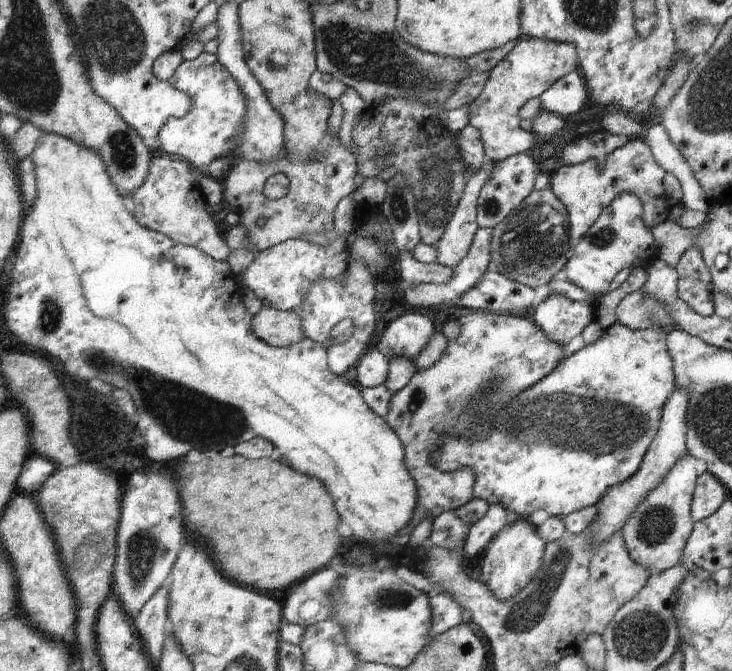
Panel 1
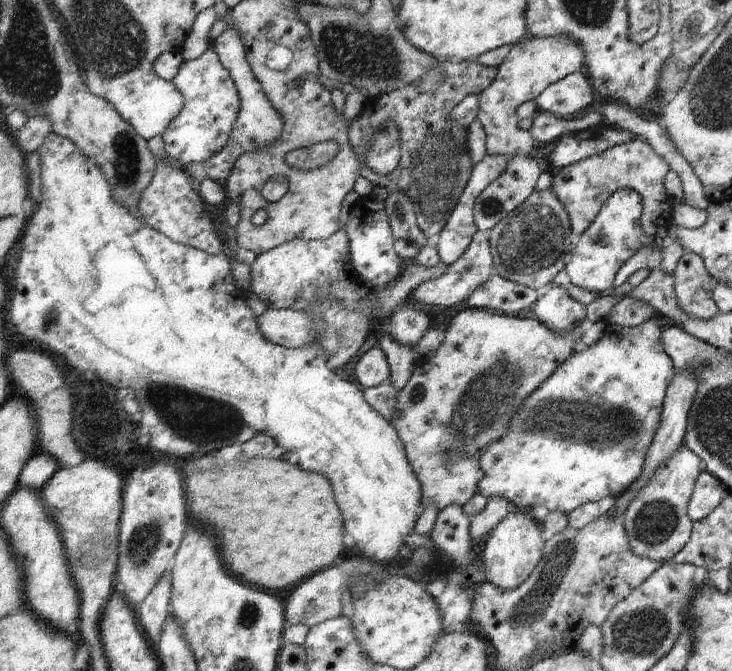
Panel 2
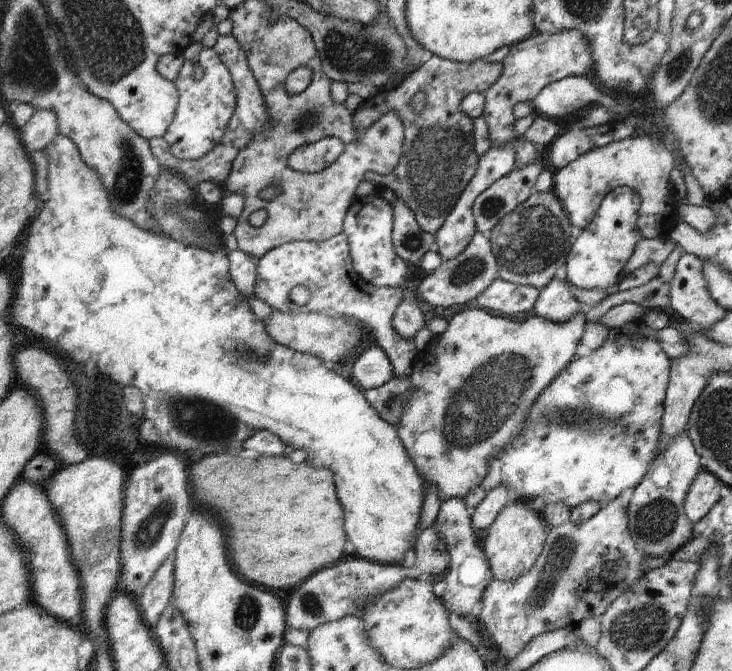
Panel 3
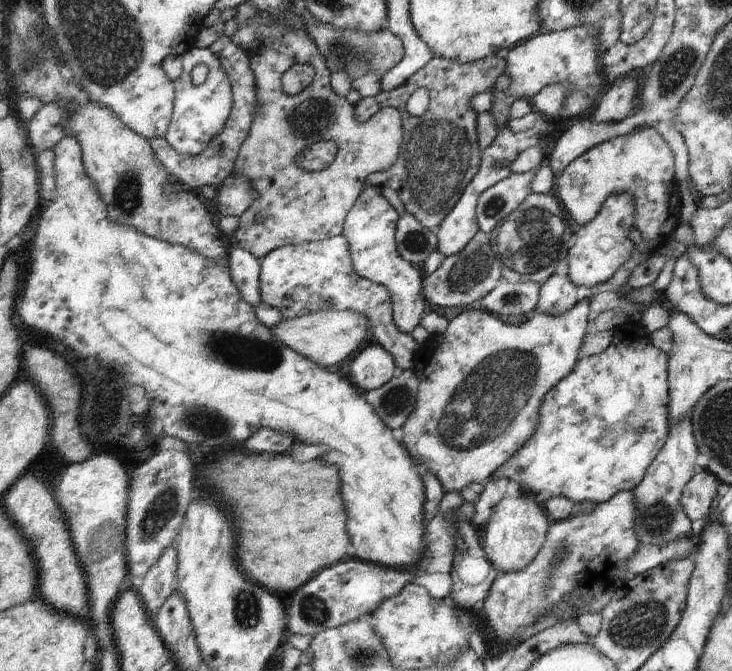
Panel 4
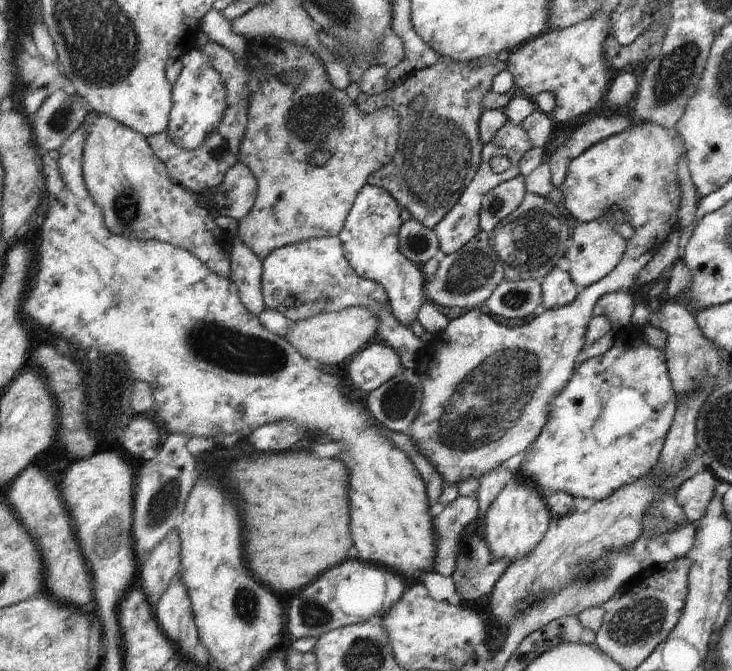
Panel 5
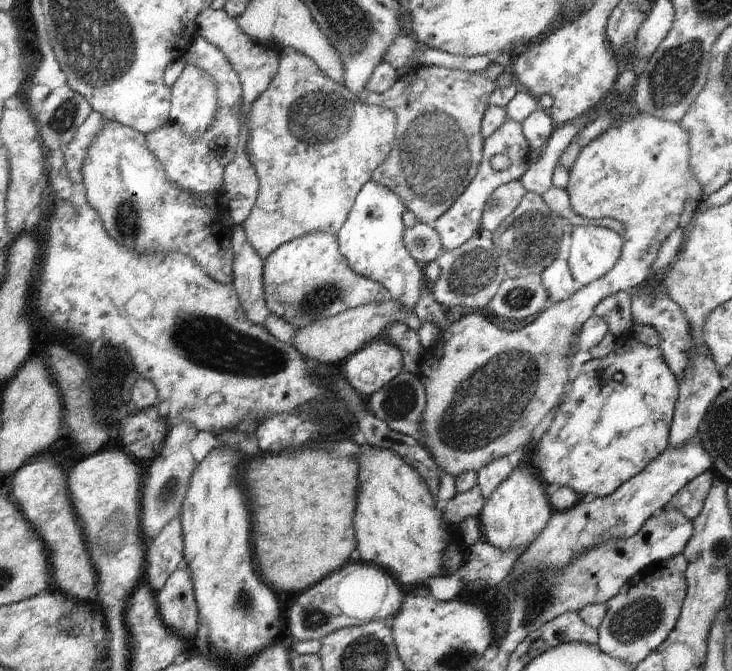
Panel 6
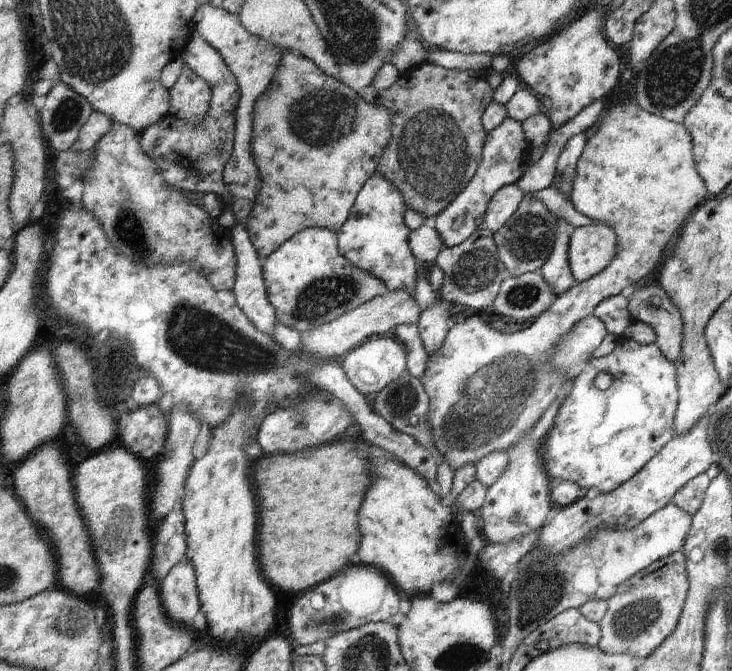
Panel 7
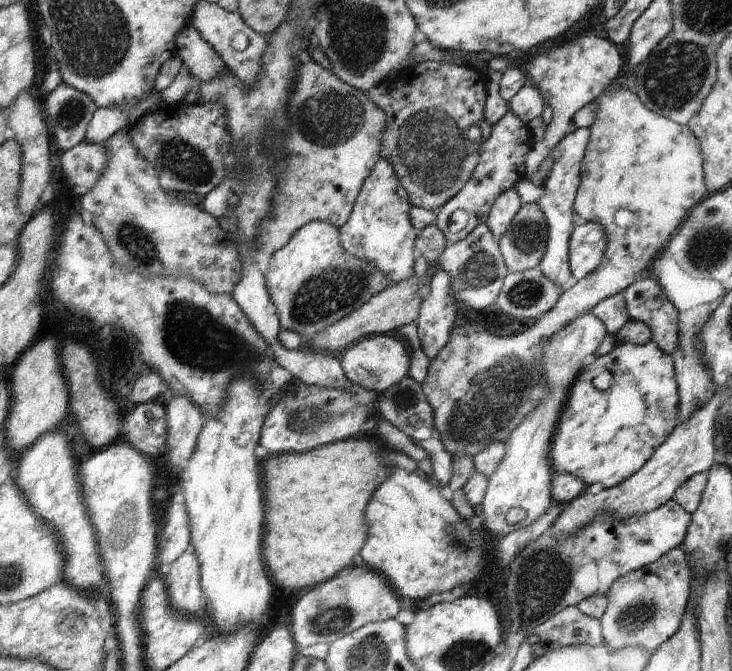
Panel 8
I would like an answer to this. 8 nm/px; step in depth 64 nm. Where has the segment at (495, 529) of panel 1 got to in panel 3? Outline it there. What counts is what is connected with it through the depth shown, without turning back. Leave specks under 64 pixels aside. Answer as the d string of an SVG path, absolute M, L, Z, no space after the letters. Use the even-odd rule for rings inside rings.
M496 486L486 493L484 500L470 511L472 530L486 530L492 526L496 516L508 506L508 493L504 486Z

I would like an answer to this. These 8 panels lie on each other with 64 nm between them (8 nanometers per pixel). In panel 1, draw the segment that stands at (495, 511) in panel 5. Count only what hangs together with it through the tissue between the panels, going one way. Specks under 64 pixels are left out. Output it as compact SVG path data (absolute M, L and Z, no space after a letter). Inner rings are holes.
M528 519L516 520L505 526L482 552L479 581L486 585L495 598L510 599L521 592L536 575L543 562L546 544L540 538L537 527Z

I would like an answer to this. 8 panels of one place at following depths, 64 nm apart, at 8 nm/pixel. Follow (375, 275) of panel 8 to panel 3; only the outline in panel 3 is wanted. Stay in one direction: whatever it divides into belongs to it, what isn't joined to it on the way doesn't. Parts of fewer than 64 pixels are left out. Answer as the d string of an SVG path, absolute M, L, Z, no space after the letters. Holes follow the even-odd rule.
M342 232L320 242L289 242L260 257L256 264L256 284L254 294L275 310L294 313L322 313L332 309L342 316L357 320L362 326L370 326L376 336L378 346L390 359L394 377L406 378L414 368L414 359L418 356L413 340L404 340L392 328L394 311L402 298L402 290L396 287L372 286L358 276L353 269L347 236ZM304 286L310 292L310 300L300 305L290 298L292 288Z

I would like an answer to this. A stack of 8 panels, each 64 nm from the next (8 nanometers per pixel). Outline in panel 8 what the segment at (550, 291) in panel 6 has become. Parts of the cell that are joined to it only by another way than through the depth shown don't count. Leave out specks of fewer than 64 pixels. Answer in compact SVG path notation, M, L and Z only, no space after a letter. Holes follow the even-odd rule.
M582 127L576 129L573 133L566 135L552 151L554 156L554 166L546 186L544 186L544 196L536 203L540 210L544 212L546 224L548 224L548 242L546 243L546 252L544 258L540 260L539 269L542 274L552 280L554 284L567 288L573 282L573 274L568 264L569 240L572 232L577 227L574 224L573 202L580 184L580 166L584 158L586 147L590 138L590 129Z

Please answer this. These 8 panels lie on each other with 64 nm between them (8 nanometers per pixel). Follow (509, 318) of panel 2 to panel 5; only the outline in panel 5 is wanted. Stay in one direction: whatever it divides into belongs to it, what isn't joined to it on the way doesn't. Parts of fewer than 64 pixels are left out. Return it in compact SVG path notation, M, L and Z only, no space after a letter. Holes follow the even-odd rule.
M635 119L631 121L629 125L626 125L622 131L609 138L603 139L600 143L594 144L585 152L582 152L580 156L574 158L569 163L565 182L560 188L565 199L564 205L578 222L588 223L589 221L600 219L610 212L616 215L618 220L620 219L630 224L634 229L634 236L627 241L627 246L620 263L605 278L602 278L602 280L596 282L594 285L586 287L584 292L578 294L571 304L556 309L540 310L532 322L528 322L528 324L524 324L522 327L504 327L502 324L495 322L488 313L486 314L478 308L470 309L469 312L466 312L463 316L450 321L444 331L434 333L432 340L419 351L417 355L417 366L414 371L417 373L422 384L423 400L414 423L405 434L410 436L410 439L414 440L416 449L436 468L436 470L438 470L438 473L443 477L444 483L457 486L466 478L475 477L478 479L484 474L487 474L492 468L505 463L509 458L526 450L526 448L528 449L540 435L548 419L547 415L549 414L549 407L552 400L560 394L570 381L570 378L574 375L578 355L585 348L586 328L590 318L593 318L593 309L596 302L606 294L627 291L632 288L632 286L636 285L642 268L654 258L660 246L668 239L668 236L680 228L678 211L683 193L678 180L678 167L680 162L682 162L682 158L685 158L685 141L675 127L664 127L656 122Z

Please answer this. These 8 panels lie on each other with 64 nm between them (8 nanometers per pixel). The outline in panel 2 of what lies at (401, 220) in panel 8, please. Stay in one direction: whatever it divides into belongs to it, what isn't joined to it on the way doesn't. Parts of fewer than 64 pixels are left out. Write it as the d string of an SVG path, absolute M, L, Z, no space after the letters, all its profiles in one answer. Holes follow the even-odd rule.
M370 196L360 197L348 214L345 233L347 234L351 263L359 278L372 284L372 287L378 290L400 276L406 263L394 250L390 220L388 220L388 214L384 212L383 202L372 200ZM403 306L392 314L390 324L386 324L386 330L390 338L394 338L402 346L410 346L412 350L418 346L424 332L430 328L430 319L422 310L415 310Z

